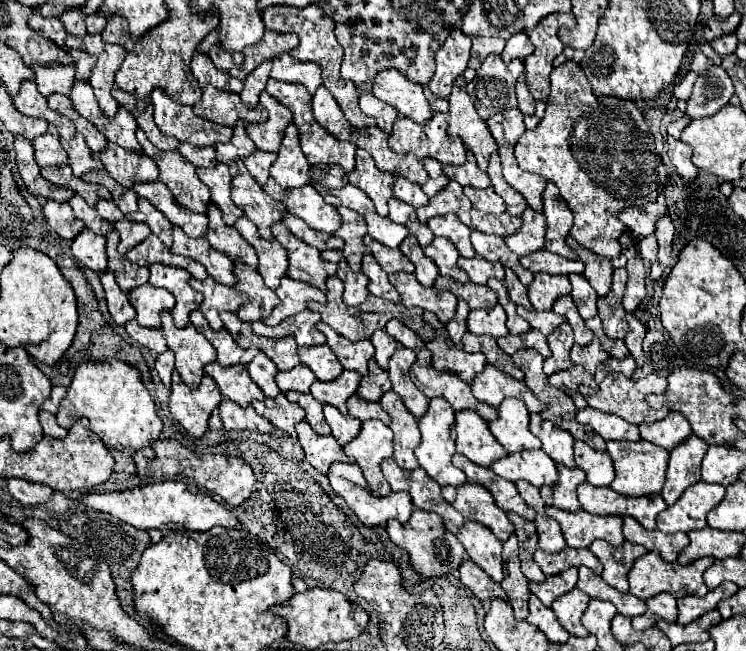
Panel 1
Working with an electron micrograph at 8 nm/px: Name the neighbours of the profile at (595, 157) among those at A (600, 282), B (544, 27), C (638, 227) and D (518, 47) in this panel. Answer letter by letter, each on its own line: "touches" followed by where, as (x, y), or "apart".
A: touches (588, 249)
B: touches (550, 83)
C: touches (630, 207)
D: apart

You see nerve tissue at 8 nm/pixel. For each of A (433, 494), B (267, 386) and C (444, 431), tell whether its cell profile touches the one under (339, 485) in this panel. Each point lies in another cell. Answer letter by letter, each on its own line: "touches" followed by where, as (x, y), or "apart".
A: touches (408, 494)
B: apart
C: apart

